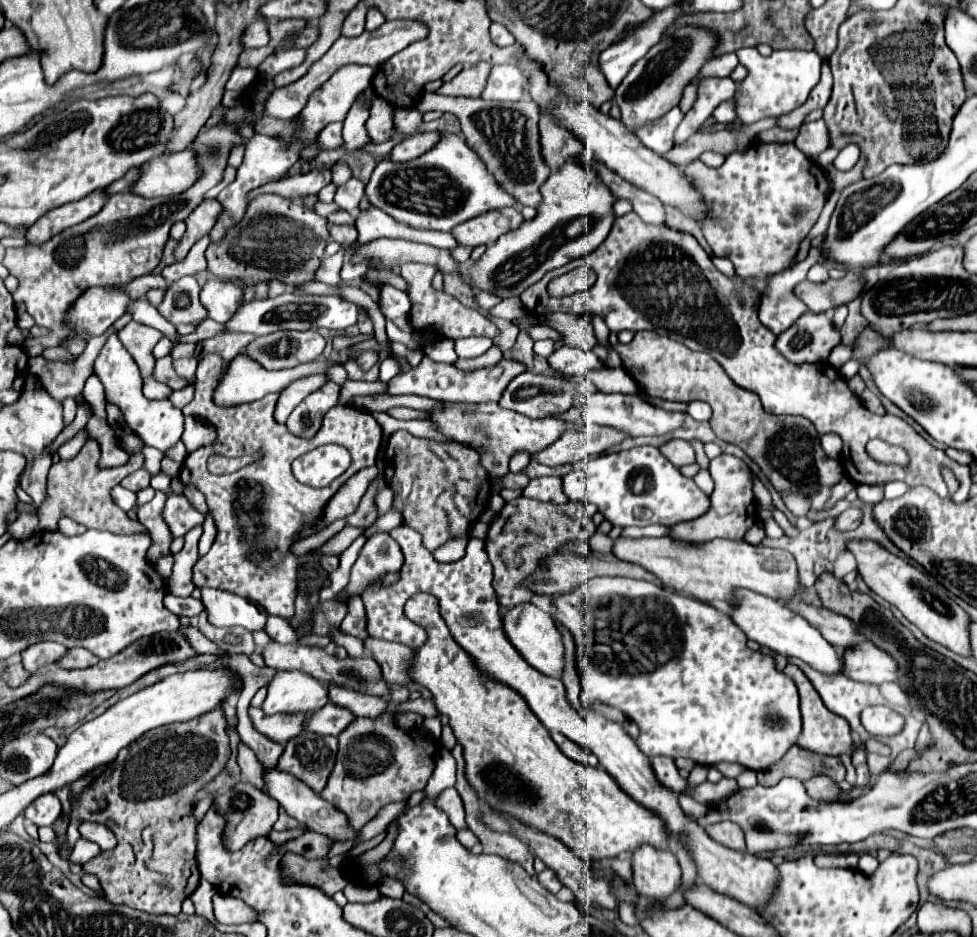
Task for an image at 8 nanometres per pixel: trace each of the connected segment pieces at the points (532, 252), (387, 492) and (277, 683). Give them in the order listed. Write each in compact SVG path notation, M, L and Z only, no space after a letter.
M574 161L566 163L566 167L560 167L544 181L540 195L542 203L536 207L536 217L524 221L518 229L486 247L482 259L468 269L470 285L476 285L482 291L494 291L502 299L520 295L548 271L594 251L610 233L614 223L612 205L616 197L588 165L582 167Z
M390 487L382 489L376 497L376 503L378 503L378 509L380 509L380 515L384 515L390 507L392 507L392 501L394 501L394 491Z
M282 671L268 683L268 695L262 703L264 715L274 713L310 713L328 703L326 685L300 671Z

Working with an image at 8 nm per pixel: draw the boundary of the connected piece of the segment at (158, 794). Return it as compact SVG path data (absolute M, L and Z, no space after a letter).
M216 707L214 711L198 719L146 731L146 735L130 743L130 747L122 751L122 755L118 755L114 763L108 763L108 767L94 779L90 787L70 797L70 801L78 799L72 811L74 819L102 823L118 837L118 847L108 855L106 865L90 869L86 863L84 867L84 873L94 873L100 879L100 885L110 903L124 903L128 907L158 915L180 913L182 901L190 897L200 883L198 861L196 861L196 827L198 827L198 819L194 817L194 807L198 801L196 797L226 767L228 759L230 759L230 743L226 733L224 709Z

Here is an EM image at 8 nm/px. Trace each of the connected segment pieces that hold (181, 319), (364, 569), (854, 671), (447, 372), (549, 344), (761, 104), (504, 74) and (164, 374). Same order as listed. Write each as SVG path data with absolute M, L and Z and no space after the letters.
M186 275L166 287L158 311L174 325L200 323L202 319L206 319L206 309L200 305L198 293L200 293L198 281Z
M374 533L372 537L368 537L358 553L356 563L352 565L352 575L348 583L356 587L352 589L352 595L360 595L370 583L380 581L388 573L400 571L402 563L404 557L394 539L388 533Z
M866 641L854 651L844 651L844 675L860 683L896 683L898 681L898 663L886 655L886 651L874 647Z
M424 355L424 359L420 361L420 365L416 369L410 369L404 375L396 375L394 379L388 381L388 389L384 391L384 395L404 395L404 393L414 393L414 395L424 395L430 399L438 399L438 401L450 401L450 403L490 403L490 401L498 401L504 393L504 389L508 387L508 383L524 373L526 367L518 361L506 361L502 359L498 365L494 367L486 367L486 369L478 369L478 371L460 371L452 365L446 363L436 363L430 357Z
M544 339L544 341L534 343L534 351L542 357L550 357L554 353L554 349L556 349L556 343L552 339Z
M742 47L736 51L740 63L748 69L748 75L734 93L734 109L738 119L744 125L760 121L764 117L780 117L800 107L812 87L820 81L822 57L816 51L798 51L798 49L778 49L770 57L762 57L756 47Z
M494 65L480 97L486 101L522 101L526 97L524 85L526 75L518 67Z
M166 355L166 357L160 357L156 359L156 365L154 365L154 379L168 385L170 389L182 389L184 385L188 385L186 379L178 377L176 371L174 371L174 365L172 365L172 357Z

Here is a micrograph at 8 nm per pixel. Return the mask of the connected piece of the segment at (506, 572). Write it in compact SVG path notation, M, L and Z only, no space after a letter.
M524 495L508 501L502 507L502 519L492 523L492 529L486 537L486 551L494 567L492 585L498 603L504 609L510 609L518 603L532 601L536 593L524 587L524 579L530 577L530 571L534 571L534 567L538 567L538 559L542 559L542 555L550 555L550 551L558 549L558 539L574 539L574 533L596 533L596 525L578 523L576 519L560 511L558 505L530 499Z

